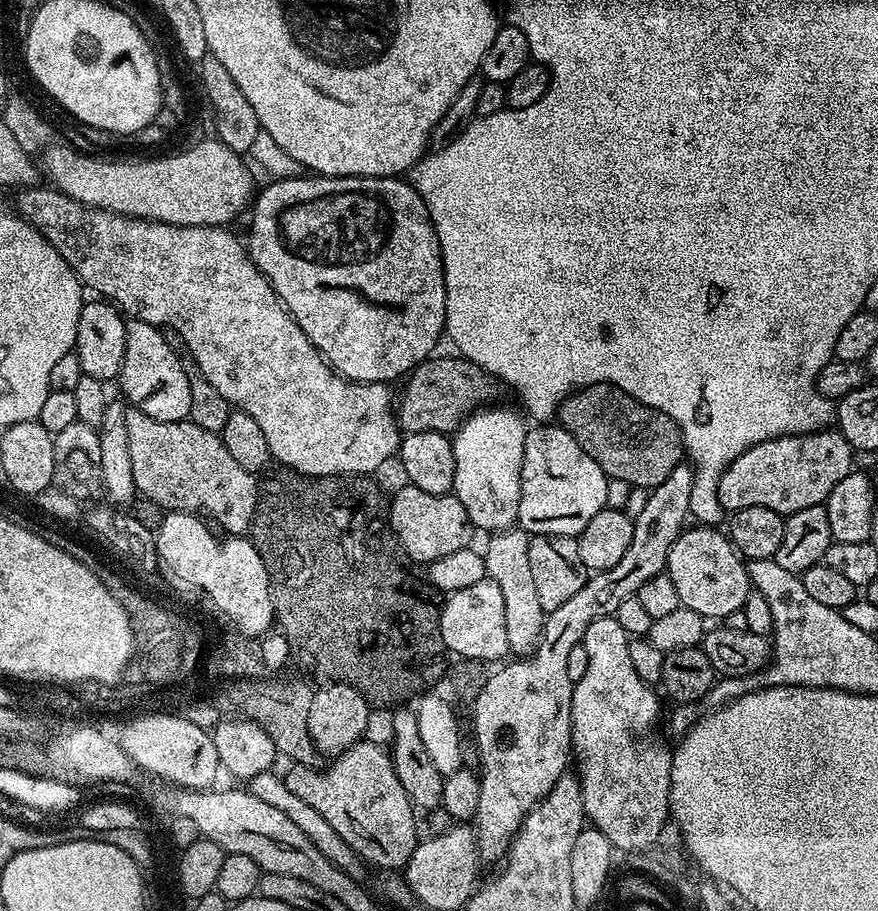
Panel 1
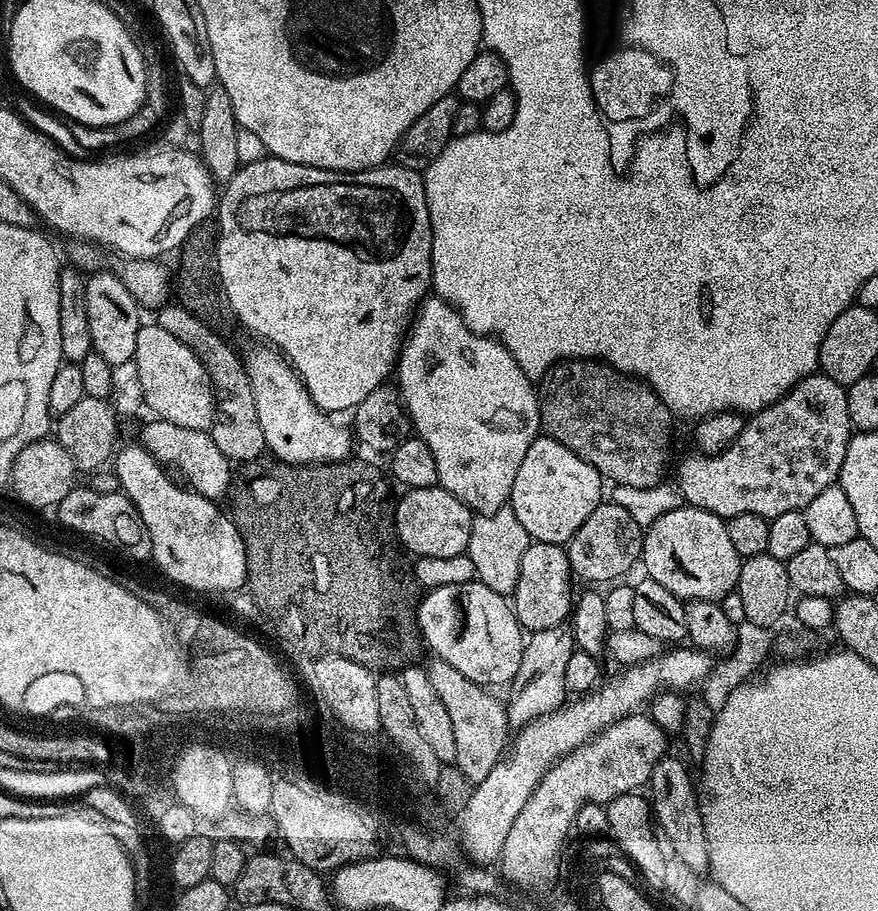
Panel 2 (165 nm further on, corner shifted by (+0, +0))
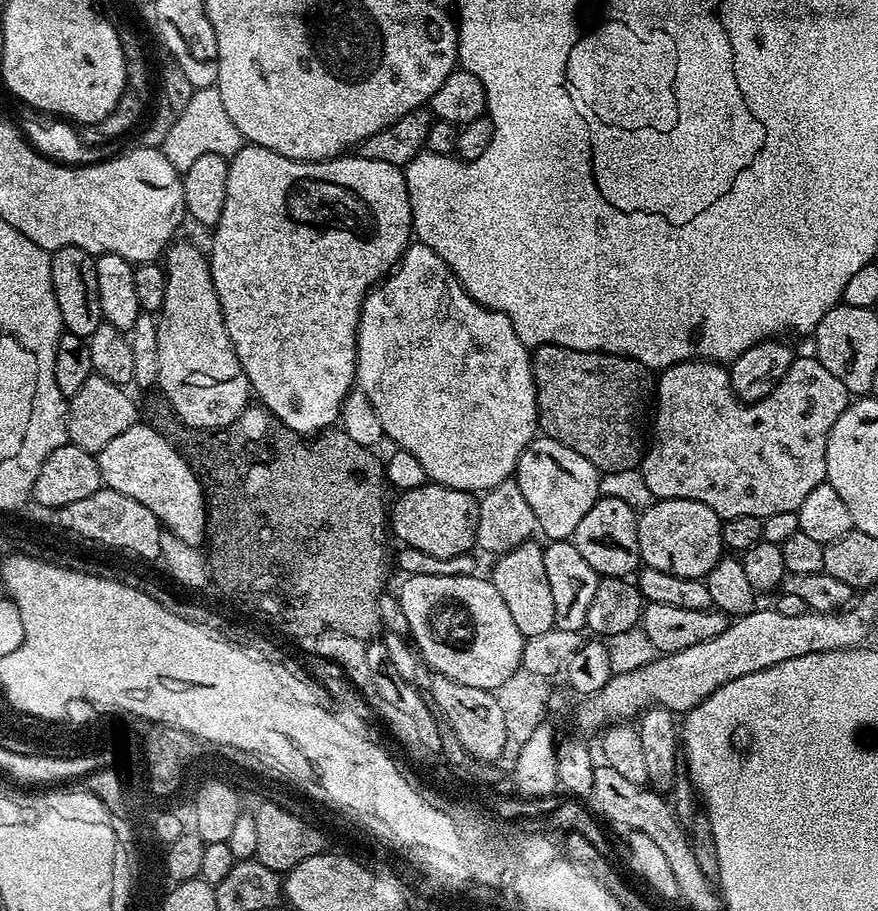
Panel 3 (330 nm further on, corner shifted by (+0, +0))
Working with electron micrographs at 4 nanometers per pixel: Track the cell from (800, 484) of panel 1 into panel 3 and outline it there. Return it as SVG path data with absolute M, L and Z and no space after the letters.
M815 355L800 356L791 361L788 372L778 382L778 386L766 398L762 398L753 404L745 404L732 393L732 383L728 377L728 368L723 363L715 360L680 360L674 366L663 369L659 373L654 384L654 415L650 420L650 443L638 465L642 478L645 479L646 486L652 492L656 500L693 500L702 502L714 510L714 514L720 516L721 521L730 518L742 518L743 516L766 517L770 514L786 514L787 512L799 512L802 502L806 502L806 494L814 490L814 486L825 483L826 474L826 442L830 438L830 430L834 422L838 422L840 415L847 410L850 403L850 393L822 362L817 360Z

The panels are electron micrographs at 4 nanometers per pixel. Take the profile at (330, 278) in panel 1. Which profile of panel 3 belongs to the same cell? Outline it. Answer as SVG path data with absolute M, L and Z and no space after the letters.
M245 143L243 148L238 149L235 154L228 160L228 177L226 178L226 206L222 206L222 218L218 218L212 236L212 252L210 248L210 263L212 266L212 281L216 287L216 293L220 299L222 306L222 314L226 322L226 330L230 334L230 342L234 346L234 350L238 354L238 362L242 362L242 370L248 376L248 383L251 391L254 393L261 405L267 408L272 415L277 416L281 422L290 430L301 434L315 434L323 432L335 425L340 419L340 407L344 405L344 399L348 397L348 393L353 391L354 381L356 379L356 331L360 325L360 311L364 305L364 300L368 297L368 293L392 271L400 262L400 257L404 255L404 249L408 247L413 239L412 230L412 211L410 210L410 198L406 190L406 178L403 171L397 165L390 162L374 162L370 158L359 154L345 154L342 156L334 156L330 160L291 160L282 154L274 154L274 150L266 150L257 144Z

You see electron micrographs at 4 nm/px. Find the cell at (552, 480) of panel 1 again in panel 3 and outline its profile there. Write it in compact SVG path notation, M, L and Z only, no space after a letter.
M534 438L528 444L514 473L518 490L522 490L526 502L530 502L530 510L534 510L537 529L544 531L549 541L567 540L578 530L578 522L582 522L586 510L600 496L600 478L601 473L582 454L574 454L570 446L547 438Z

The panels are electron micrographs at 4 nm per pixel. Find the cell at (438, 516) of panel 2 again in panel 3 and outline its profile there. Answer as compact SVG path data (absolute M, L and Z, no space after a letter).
M425 482L422 487L400 492L397 497L396 505L390 508L390 532L401 540L403 547L434 554L434 558L454 558L473 551L480 509L473 493Z

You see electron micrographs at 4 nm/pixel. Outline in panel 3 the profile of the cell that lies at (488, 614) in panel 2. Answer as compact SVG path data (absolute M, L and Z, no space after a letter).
M480 574L474 576L409 576L403 581L405 584L398 589L398 595L402 611L406 613L406 622L410 622L408 636L411 643L414 645L421 661L427 667L429 664L433 668L431 670L433 673L450 678L454 682L462 682L462 686L478 686L479 688L495 690L522 667L520 659L524 653L526 638L520 633L518 626L514 626L514 617L510 615L510 609L506 607L506 602L502 602L502 594L498 594L498 590L494 590L491 579L484 577L483 580L482 576Z

